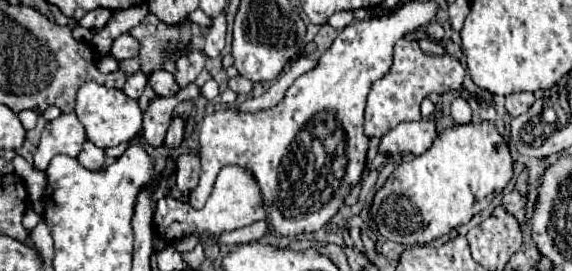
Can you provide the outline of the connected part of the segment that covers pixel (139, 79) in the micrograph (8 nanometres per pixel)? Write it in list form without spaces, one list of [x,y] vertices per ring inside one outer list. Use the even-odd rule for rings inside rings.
[[[138,71],[138,73],[134,73],[134,75],[130,75],[130,77],[126,79],[126,83],[124,83],[124,93],[126,93],[128,97],[132,97],[132,99],[138,99],[138,97],[142,95],[144,87],[146,87],[146,75],[144,75],[142,71]]]

